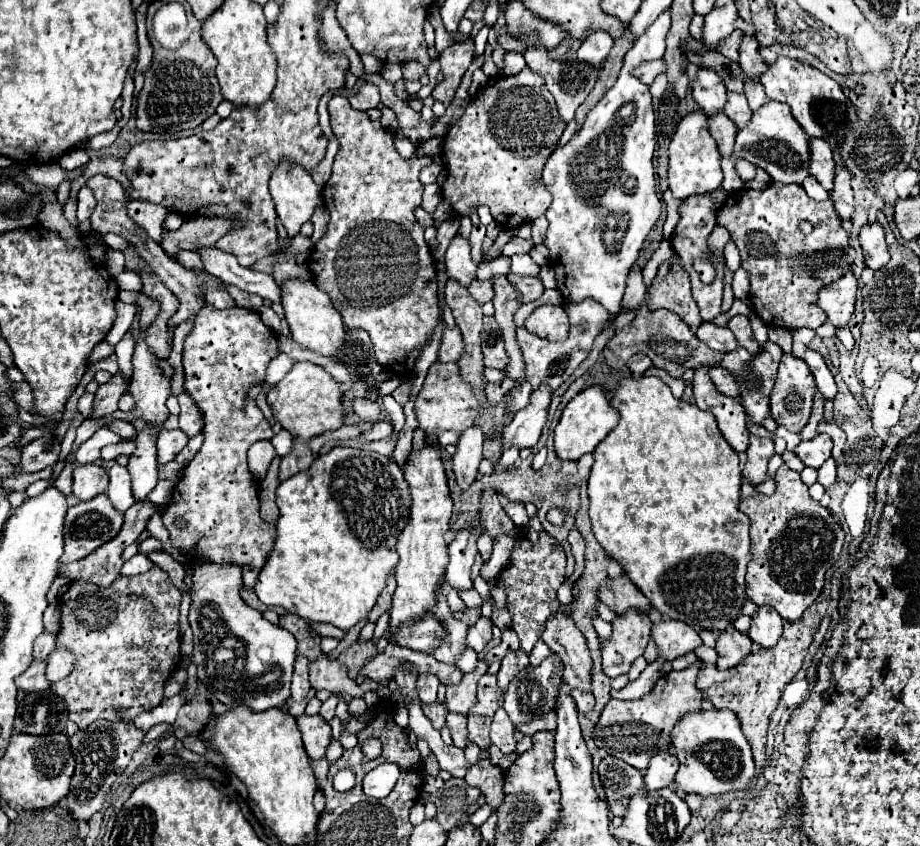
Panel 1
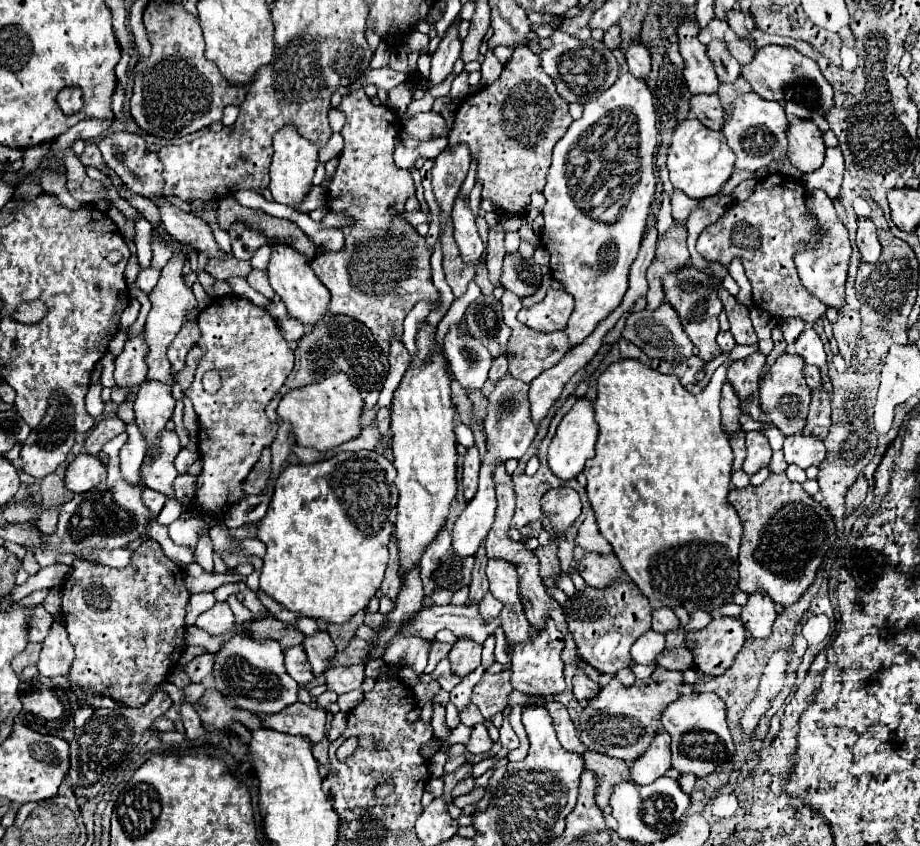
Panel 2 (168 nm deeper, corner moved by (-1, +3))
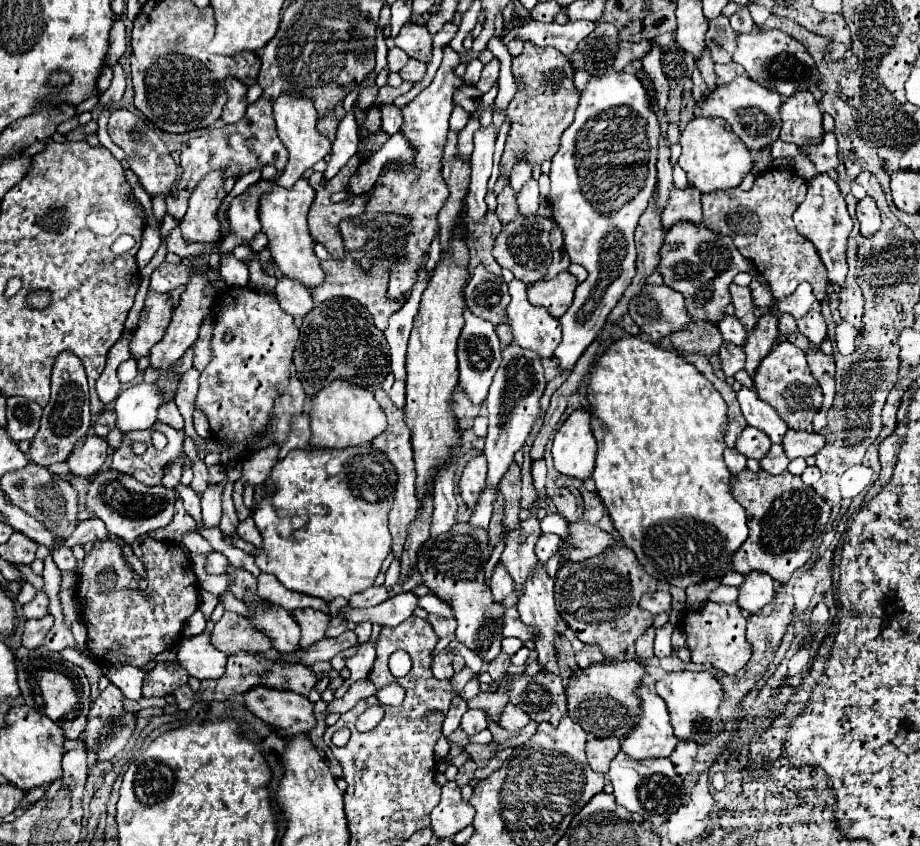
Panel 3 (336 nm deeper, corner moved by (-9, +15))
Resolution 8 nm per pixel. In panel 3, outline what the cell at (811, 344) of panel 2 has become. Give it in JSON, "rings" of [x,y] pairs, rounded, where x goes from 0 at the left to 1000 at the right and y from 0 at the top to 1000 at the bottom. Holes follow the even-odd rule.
{"rings":[[[879,366],[877,374],[866,378],[866,385],[868,385],[868,392],[877,397],[888,411],[899,402],[899,383],[895,378],[895,371],[888,366]]]}

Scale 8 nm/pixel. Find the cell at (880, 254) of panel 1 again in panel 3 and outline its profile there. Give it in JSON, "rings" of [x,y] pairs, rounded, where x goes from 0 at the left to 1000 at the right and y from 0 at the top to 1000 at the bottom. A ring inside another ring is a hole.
{"rings":[[[942,232],[932,241],[932,260],[936,265],[936,277],[940,281],[947,281],[949,274],[955,272],[958,258],[955,258],[955,248],[953,248],[953,241],[949,234]]]}

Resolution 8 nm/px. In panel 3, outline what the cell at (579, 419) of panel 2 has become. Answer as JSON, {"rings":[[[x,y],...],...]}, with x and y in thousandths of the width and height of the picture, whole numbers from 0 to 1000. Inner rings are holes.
{"rings":[[[627,482],[601,518],[603,553],[614,563],[636,567],[645,558],[647,534],[649,520],[642,511],[642,485]]]}

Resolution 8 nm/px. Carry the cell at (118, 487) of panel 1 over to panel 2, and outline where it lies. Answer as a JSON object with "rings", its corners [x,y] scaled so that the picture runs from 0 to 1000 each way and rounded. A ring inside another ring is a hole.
{"rings":[[[147,499],[138,501],[140,520],[136,522],[136,527],[132,530],[129,539],[132,539],[132,560],[140,572],[151,572],[151,553],[153,546],[158,541],[158,532],[160,532],[160,522],[155,511],[149,506]]]}

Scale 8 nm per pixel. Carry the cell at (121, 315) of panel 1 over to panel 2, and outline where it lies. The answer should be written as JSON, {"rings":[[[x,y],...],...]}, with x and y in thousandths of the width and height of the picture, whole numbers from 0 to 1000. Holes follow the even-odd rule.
{"rings":[[[142,355],[142,359],[136,364],[136,369],[132,371],[132,390],[138,390],[147,378],[149,378],[149,371],[151,371],[151,357],[149,355]]]}

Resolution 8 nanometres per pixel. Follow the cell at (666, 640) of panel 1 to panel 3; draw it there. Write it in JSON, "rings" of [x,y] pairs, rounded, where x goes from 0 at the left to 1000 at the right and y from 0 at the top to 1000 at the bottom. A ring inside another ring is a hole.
{"rings":[[[714,697],[714,700],[710,700],[710,702],[701,702],[695,714],[697,714],[697,719],[705,721],[708,726],[727,723],[727,721],[729,721],[729,702],[723,700],[723,697],[721,697],[721,700]]]}

